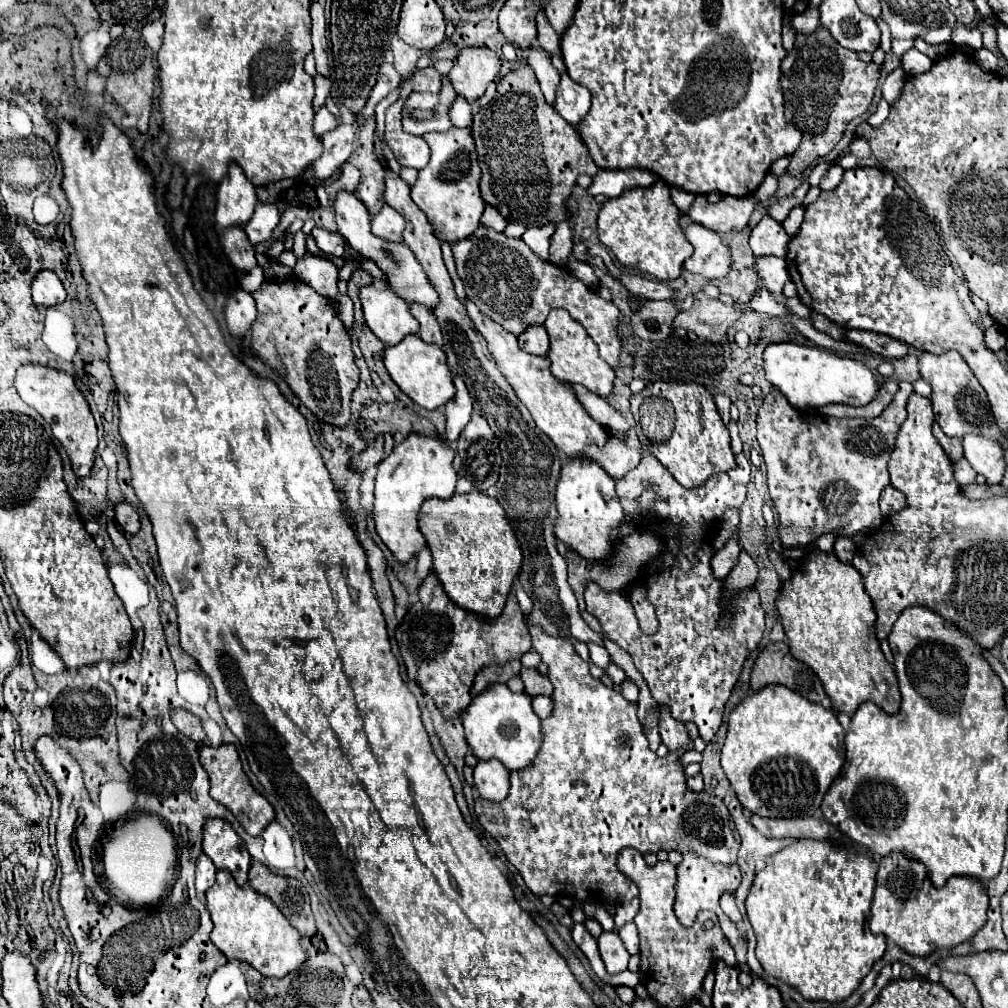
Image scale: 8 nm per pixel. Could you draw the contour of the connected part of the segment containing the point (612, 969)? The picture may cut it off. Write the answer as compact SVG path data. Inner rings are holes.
M604 931L598 937L598 947L600 947L600 955L602 955L604 965L610 975L620 973L628 967L630 955L628 955L628 951L616 931Z

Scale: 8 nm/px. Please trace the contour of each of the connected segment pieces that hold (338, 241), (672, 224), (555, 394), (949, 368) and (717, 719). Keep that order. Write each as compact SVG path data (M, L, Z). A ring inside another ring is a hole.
M314 227L312 235L314 235L316 243L318 243L318 249L324 255L334 255L334 257L344 255L346 243L344 243L344 237L340 237L340 233L330 233L330 231L322 229L322 227Z
M656 181L652 187L628 189L624 195L606 199L598 215L598 239L616 255L616 259L660 281L672 281L680 275L682 263L692 255L680 227L680 209L670 199L668 183Z
M466 301L466 311L472 317L476 329L486 339L488 351L496 359L496 365L502 371L502 375L506 377L506 381L516 391L516 397L528 407L538 429L544 431L560 451L564 451L568 457L576 457L592 443L598 443L600 447L606 443L608 433L604 431L604 427L600 427L600 423L596 423L584 411L582 403L576 399L576 393L572 391L572 385L558 381L552 375L548 357L536 357L536 355L524 353L524 349L518 345L518 337L512 335L510 331L506 331L504 327L500 327L498 323L494 323L492 319L488 319L484 313L480 313L474 303Z
M946 351L942 355L920 353L918 369L922 379L932 387L932 405L936 423L948 437L964 437L966 433L982 433L986 427L994 423L990 403L986 399L986 391L966 365L966 361L956 351Z
M646 451L640 465L616 483L616 493L625 513L625 521L620 525L620 539L640 527L662 541L660 555L654 557L642 569L640 577L632 581L632 585L642 585L646 589L646 599L656 609L660 629L656 635L644 635L640 631L628 589L606 591L598 583L588 583L584 591L586 611L600 621L604 635L632 657L636 669L640 669L648 683L652 697L658 703L668 705L672 717L680 723L692 721L704 743L710 743L722 723L724 705L740 677L742 665L758 647L764 633L764 611L754 587L740 591L740 595L732 595L732 603L736 603L736 611L732 611L734 625L726 629L716 627L720 621L724 583L712 573L710 561L714 557L714 547L710 539L705 539L709 527L722 520L728 505L738 507L740 501L744 501L746 485L732 483L728 473L720 473L712 475L712 479L700 487L686 489L676 483L676 479L650 451ZM646 485L654 487L656 501L643 516L636 499L642 495Z

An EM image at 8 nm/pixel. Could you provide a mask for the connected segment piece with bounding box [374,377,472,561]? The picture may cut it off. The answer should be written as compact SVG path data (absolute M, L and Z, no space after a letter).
M460 377L454 379L456 397L446 403L446 435L444 437L428 437L422 433L410 433L398 443L392 453L378 463L376 489L374 489L374 521L376 531L384 545L396 555L398 561L408 561L420 549L426 547L426 539L418 531L418 513L422 503L428 497L448 499L454 495L456 471L452 467L454 449L452 445L458 441L460 431L470 421L472 399Z

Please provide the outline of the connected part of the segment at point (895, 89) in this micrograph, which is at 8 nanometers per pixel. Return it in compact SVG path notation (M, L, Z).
M901 67L894 69L885 79L882 85L882 97L891 105L901 95L902 87L906 79Z

